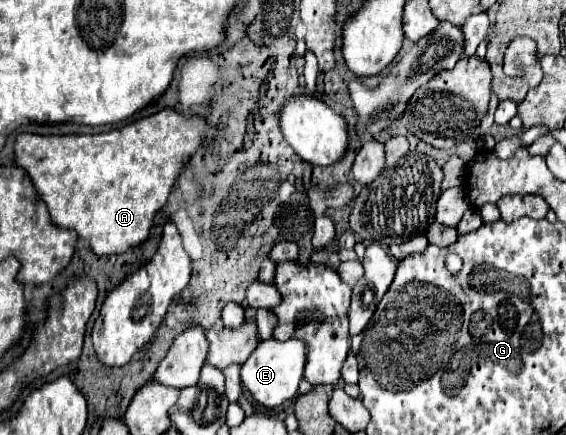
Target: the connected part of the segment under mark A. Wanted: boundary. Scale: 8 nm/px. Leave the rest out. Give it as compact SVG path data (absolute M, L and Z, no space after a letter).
M166 107L156 115L134 121L122 129L100 135L36 135L22 133L16 139L16 165L24 167L34 187L48 205L52 221L62 229L74 229L86 239L96 255L118 255L146 241L154 215L166 205L186 161L200 149L208 149L216 139L218 127L190 127L190 117Z

